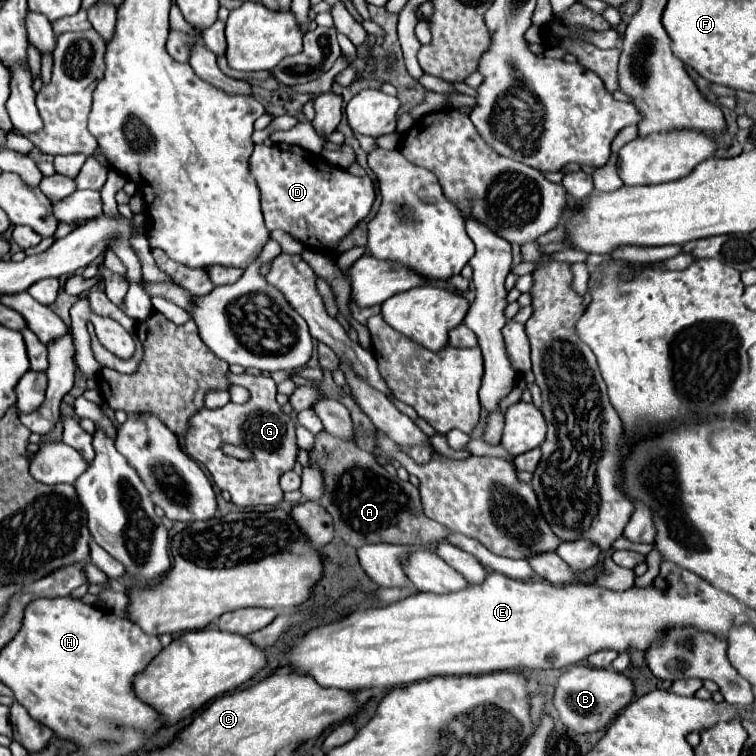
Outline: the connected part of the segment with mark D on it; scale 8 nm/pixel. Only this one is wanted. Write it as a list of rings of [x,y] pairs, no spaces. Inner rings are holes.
[[[254,145],[250,171],[260,187],[266,227],[270,231],[282,229],[290,233],[308,249],[328,251],[336,247],[336,243],[370,213],[374,203],[374,187],[368,175],[350,175],[346,169],[336,169],[320,161],[320,155],[298,145]]]

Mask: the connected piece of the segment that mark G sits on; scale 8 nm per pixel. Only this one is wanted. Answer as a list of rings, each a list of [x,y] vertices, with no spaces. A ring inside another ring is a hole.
[[[236,375],[234,381],[244,383],[252,397],[242,403],[226,403],[220,409],[200,409],[188,421],[188,431],[184,435],[186,453],[202,463],[214,483],[222,491],[230,491],[232,503],[236,505],[276,505],[282,501],[282,489],[278,479],[282,473],[294,469],[298,457],[296,441],[296,421],[282,411],[276,403],[276,383],[270,375]],[[226,443],[246,445],[254,457],[234,459],[222,451]]]

